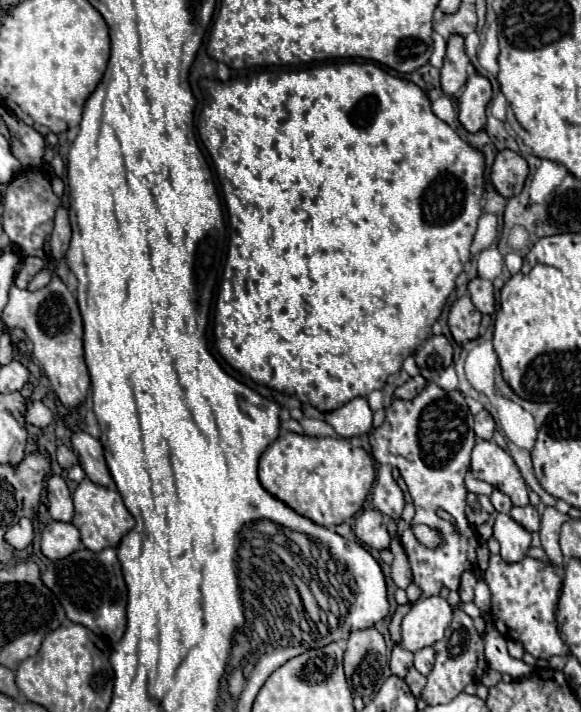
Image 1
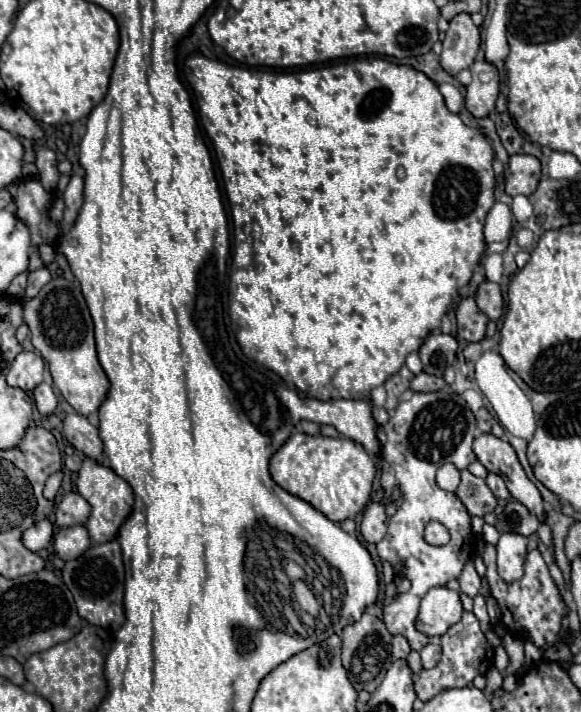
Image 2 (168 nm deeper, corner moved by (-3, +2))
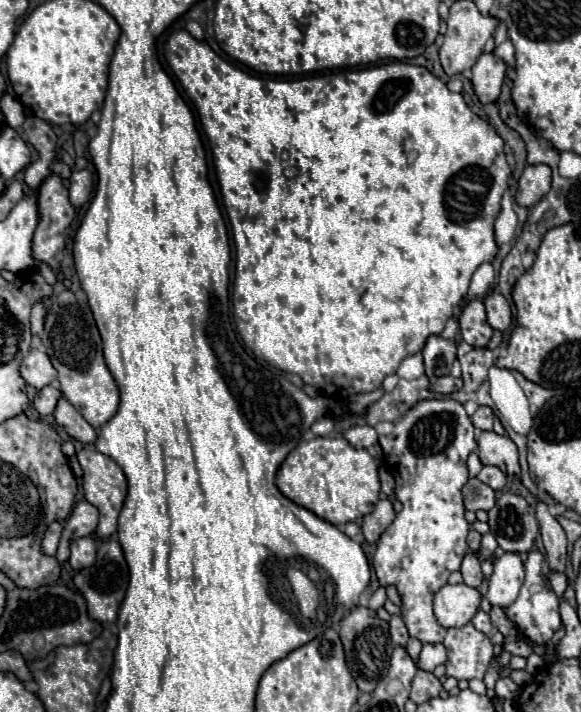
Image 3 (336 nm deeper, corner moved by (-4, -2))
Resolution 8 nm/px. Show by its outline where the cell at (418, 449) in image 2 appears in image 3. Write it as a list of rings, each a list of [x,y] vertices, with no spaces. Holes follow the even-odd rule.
[[[452,398],[422,400],[394,424],[394,430],[388,436],[380,438],[380,446],[384,450],[388,470],[396,476],[394,494],[402,502],[402,512],[380,536],[372,566],[376,570],[380,584],[384,586],[394,584],[398,588],[398,594],[402,596],[400,614],[404,616],[404,622],[408,624],[410,636],[418,638],[422,644],[436,644],[444,640],[446,630],[438,624],[434,616],[432,598],[448,582],[448,576],[460,568],[460,562],[468,552],[466,536],[468,536],[470,524],[464,518],[462,486],[468,482],[466,458],[470,452],[476,450],[474,426],[464,406],[458,400],[452,400]]]

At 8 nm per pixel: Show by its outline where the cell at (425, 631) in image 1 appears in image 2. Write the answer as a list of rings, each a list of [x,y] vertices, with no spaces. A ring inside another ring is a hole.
[[[445,586],[431,588],[421,602],[417,616],[417,630],[429,638],[441,636],[449,630],[449,626],[461,620],[463,606],[459,602],[459,594],[447,590]]]

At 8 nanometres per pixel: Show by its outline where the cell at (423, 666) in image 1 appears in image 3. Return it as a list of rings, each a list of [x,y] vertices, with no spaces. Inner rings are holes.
[[[424,644],[418,656],[418,668],[432,672],[436,666],[446,662],[446,648],[444,644]]]

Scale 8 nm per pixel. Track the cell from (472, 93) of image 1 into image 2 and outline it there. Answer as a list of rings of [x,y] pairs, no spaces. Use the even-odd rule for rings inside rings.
[[[485,60],[471,66],[471,84],[467,86],[465,106],[475,118],[485,118],[495,110],[495,100],[499,94],[499,74],[497,68]]]

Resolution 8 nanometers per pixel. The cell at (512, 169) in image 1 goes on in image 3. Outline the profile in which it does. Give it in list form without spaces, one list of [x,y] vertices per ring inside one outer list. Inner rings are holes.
[[[546,164],[526,166],[524,174],[518,180],[516,202],[524,208],[536,204],[542,196],[548,194],[550,182],[552,182],[552,170]]]

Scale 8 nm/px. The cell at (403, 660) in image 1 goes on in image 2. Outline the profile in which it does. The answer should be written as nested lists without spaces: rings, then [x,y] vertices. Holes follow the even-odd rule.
[[[393,636],[393,658],[407,658],[407,654],[411,652],[407,640],[403,640],[403,636]]]

